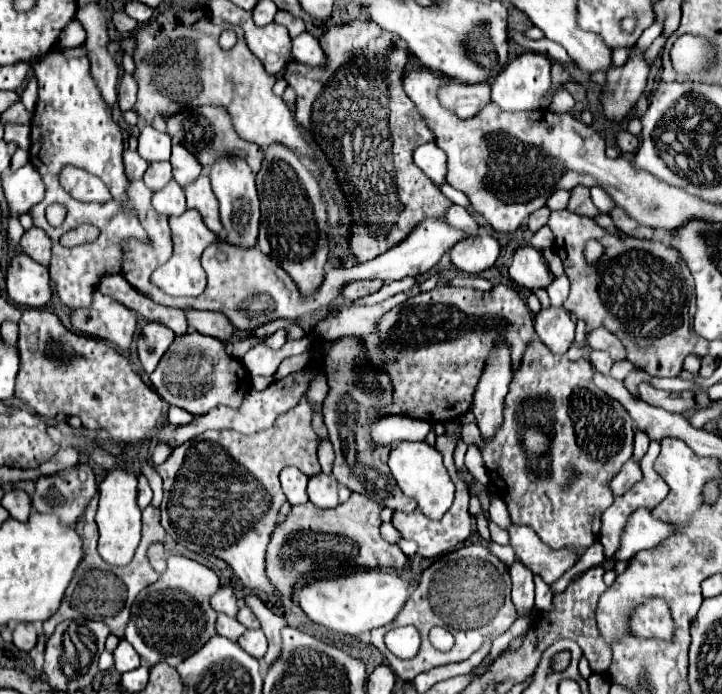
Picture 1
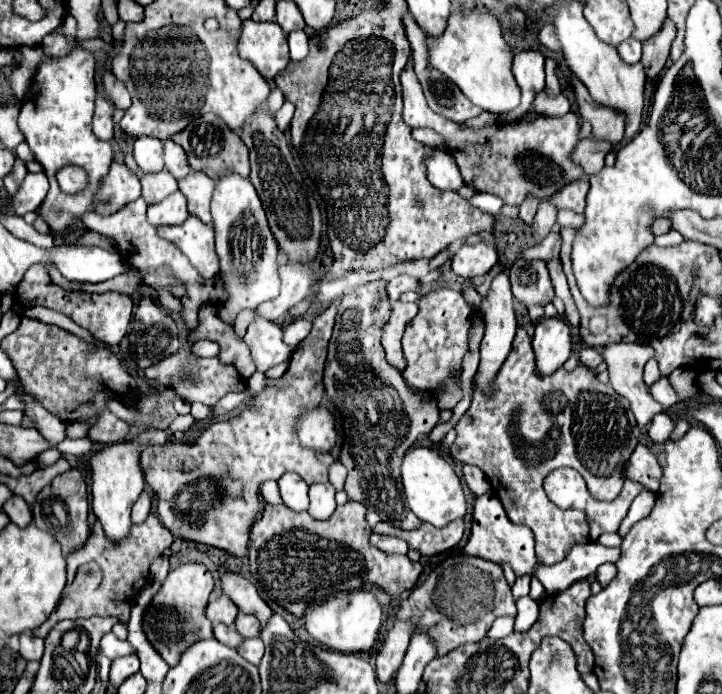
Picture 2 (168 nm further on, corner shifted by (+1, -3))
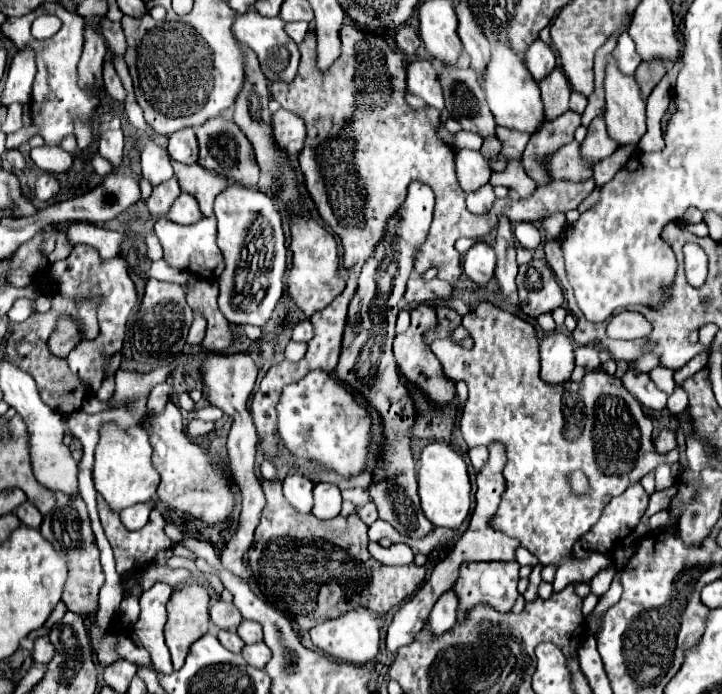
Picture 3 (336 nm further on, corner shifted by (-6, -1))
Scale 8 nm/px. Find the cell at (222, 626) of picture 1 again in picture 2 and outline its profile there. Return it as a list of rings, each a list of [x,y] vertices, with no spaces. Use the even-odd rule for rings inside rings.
[[[215,624],[213,626],[213,634],[215,634],[215,638],[219,642],[223,642],[229,648],[237,648],[243,642],[243,638],[239,636],[239,632],[233,630],[233,628],[229,628],[229,626],[225,626],[225,624]]]

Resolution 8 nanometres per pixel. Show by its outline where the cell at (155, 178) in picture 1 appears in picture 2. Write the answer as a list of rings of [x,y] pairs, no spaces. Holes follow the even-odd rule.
[[[167,172],[159,174],[143,174],[141,176],[141,186],[143,186],[143,198],[147,204],[157,204],[163,198],[167,198],[171,192],[177,190],[177,180]]]

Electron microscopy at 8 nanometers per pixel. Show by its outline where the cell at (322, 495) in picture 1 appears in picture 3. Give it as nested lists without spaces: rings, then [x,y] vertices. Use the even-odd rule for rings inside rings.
[[[316,484],[314,486],[314,508],[312,514],[320,520],[330,520],[340,514],[342,496],[334,484]]]

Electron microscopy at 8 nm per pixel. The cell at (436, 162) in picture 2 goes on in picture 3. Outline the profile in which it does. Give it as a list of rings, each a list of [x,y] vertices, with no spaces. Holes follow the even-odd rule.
[[[458,150],[456,152],[456,178],[464,192],[474,192],[490,180],[490,164],[488,160],[474,150]]]

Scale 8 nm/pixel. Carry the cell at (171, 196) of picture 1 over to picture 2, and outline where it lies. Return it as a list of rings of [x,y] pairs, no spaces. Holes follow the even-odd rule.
[[[179,190],[169,194],[163,202],[147,208],[147,220],[153,226],[179,226],[187,216],[187,200]]]

